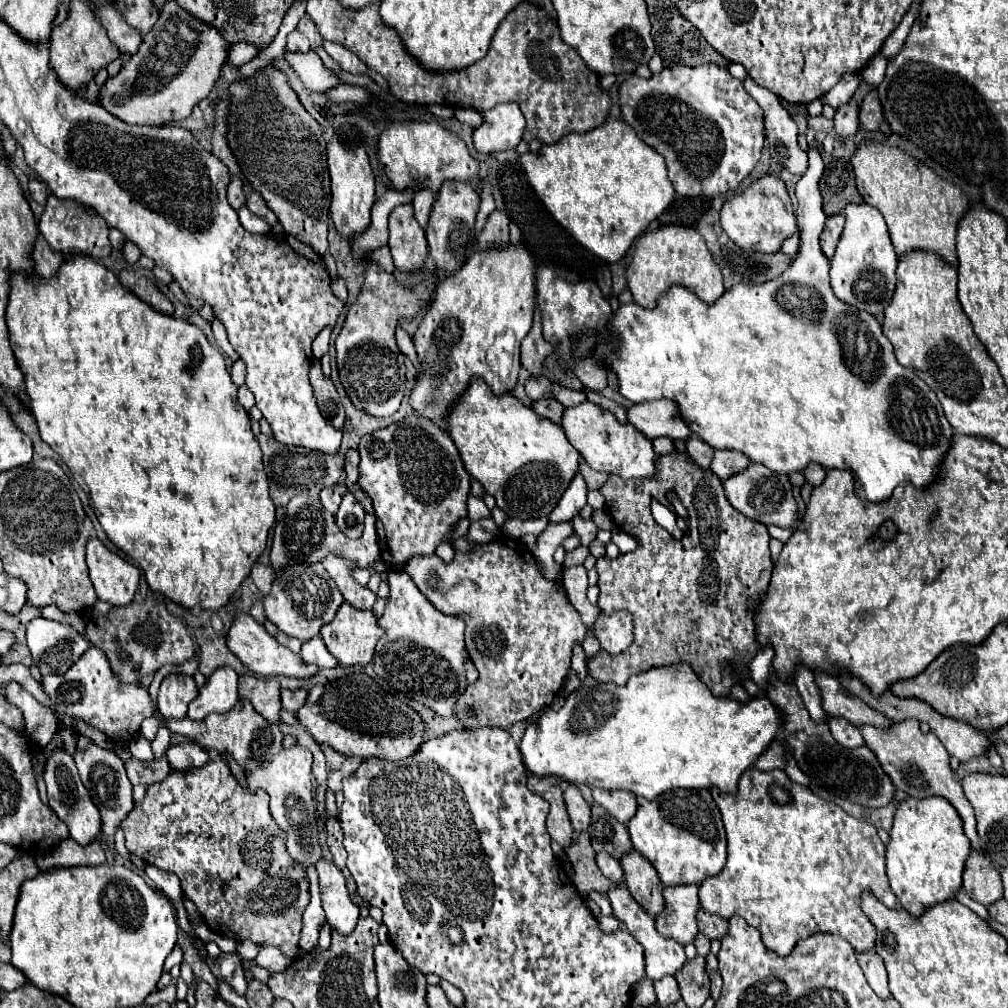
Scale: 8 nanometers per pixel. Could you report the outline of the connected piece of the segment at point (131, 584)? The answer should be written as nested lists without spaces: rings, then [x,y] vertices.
[[[91,538],[87,542],[87,566],[89,578],[101,602],[111,604],[113,608],[133,602],[139,588],[139,570],[105,548],[99,538]]]

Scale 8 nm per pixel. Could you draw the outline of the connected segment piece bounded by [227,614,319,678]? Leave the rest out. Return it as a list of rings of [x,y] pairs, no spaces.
[[[239,614],[235,618],[235,624],[231,626],[227,634],[227,646],[229,650],[257,676],[271,678],[271,676],[291,676],[291,678],[311,678],[319,672],[317,666],[301,662],[299,654],[293,654],[289,648],[281,646],[257,620],[253,620],[247,614]]]

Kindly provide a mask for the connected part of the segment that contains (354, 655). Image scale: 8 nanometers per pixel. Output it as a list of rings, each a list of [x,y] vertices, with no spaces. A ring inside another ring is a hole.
[[[347,602],[341,604],[337,610],[333,622],[329,622],[325,628],[321,628],[321,638],[327,646],[327,650],[337,658],[339,666],[367,666],[373,660],[375,644],[383,636],[383,630],[377,626],[377,618],[371,610],[353,610]]]

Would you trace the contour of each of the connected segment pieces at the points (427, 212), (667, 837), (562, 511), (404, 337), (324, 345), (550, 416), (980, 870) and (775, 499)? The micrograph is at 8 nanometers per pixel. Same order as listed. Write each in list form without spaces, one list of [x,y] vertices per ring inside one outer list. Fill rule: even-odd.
[[[421,190],[415,194],[413,198],[413,208],[415,208],[415,218],[419,222],[419,226],[425,230],[429,224],[429,216],[431,216],[431,206],[433,206],[433,196],[429,196],[429,190]]]
[[[671,790],[655,798],[653,802],[637,798],[637,814],[627,822],[633,848],[651,862],[657,870],[663,886],[701,884],[705,878],[717,876],[727,862],[727,838],[723,820],[709,790]]]
[[[577,474],[569,488],[565,490],[563,498],[559,500],[559,504],[555,506],[555,510],[551,512],[549,516],[549,522],[553,524],[559,524],[559,522],[571,522],[579,512],[581,508],[587,504],[587,486],[585,486],[585,480],[581,474]]]
[[[397,328],[397,330],[395,330],[395,340],[397,340],[397,346],[403,350],[403,354],[409,356],[413,364],[417,364],[417,354],[415,354],[415,348],[413,348],[411,336],[409,336],[403,328]]]
[[[323,328],[319,334],[317,334],[317,338],[313,340],[313,356],[315,358],[321,358],[327,350],[329,350],[329,336],[331,336],[331,330],[333,328]]]
[[[541,398],[541,400],[535,400],[531,408],[533,408],[539,416],[543,416],[543,418],[555,422],[555,424],[559,424],[561,414],[563,414],[563,410],[565,410],[563,404],[557,402],[555,398]]]
[[[973,852],[967,860],[965,874],[963,874],[963,890],[975,902],[983,906],[991,906],[1003,896],[1003,882],[999,870],[993,862],[979,852]]]
[[[749,464],[743,472],[727,478],[723,482],[723,488],[725,488],[725,496],[727,496],[729,504],[735,510],[739,510],[743,516],[753,518],[765,526],[775,524],[781,528],[797,528],[797,522],[795,522],[797,506],[795,506],[795,498],[791,494],[791,484],[789,484],[787,474],[777,474],[761,464]],[[763,478],[765,478],[765,482],[761,482]]]

